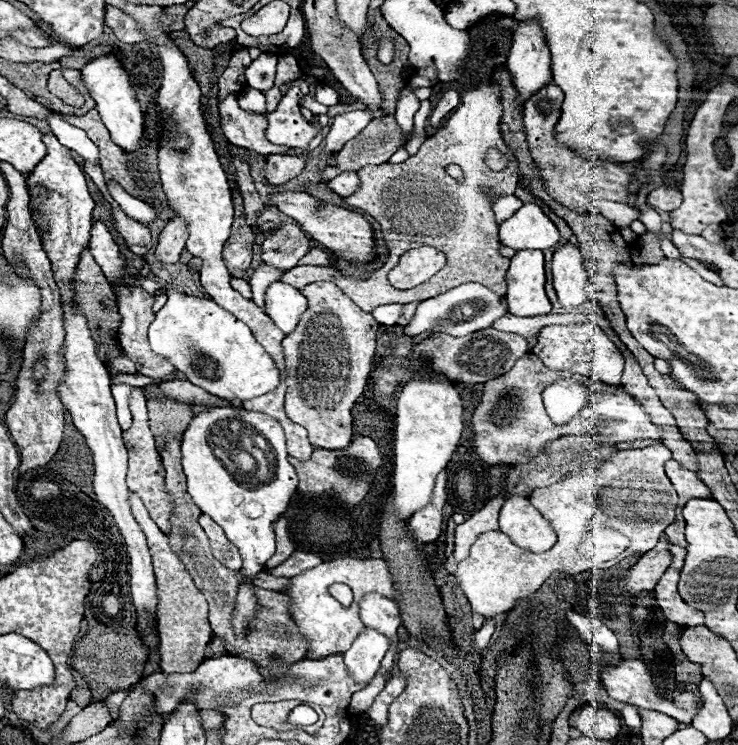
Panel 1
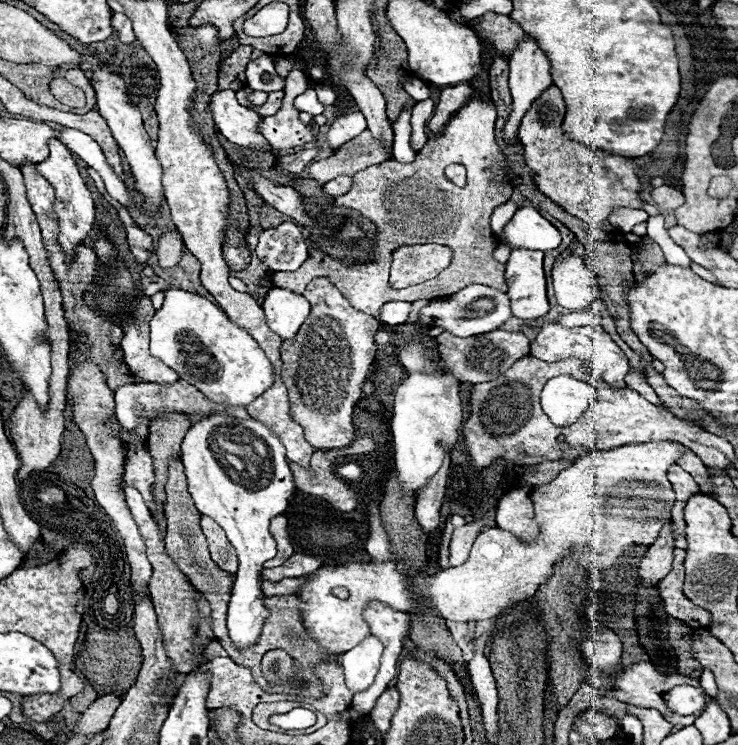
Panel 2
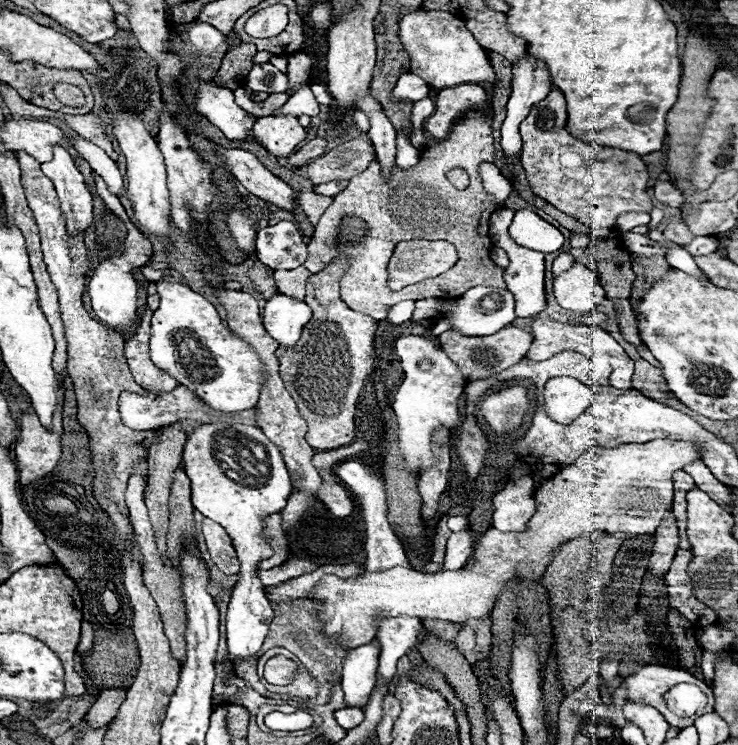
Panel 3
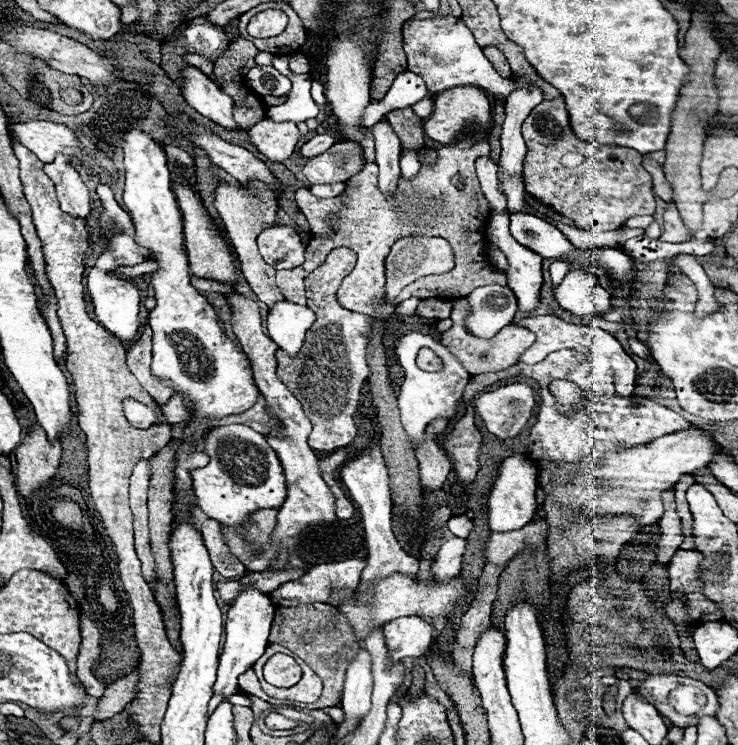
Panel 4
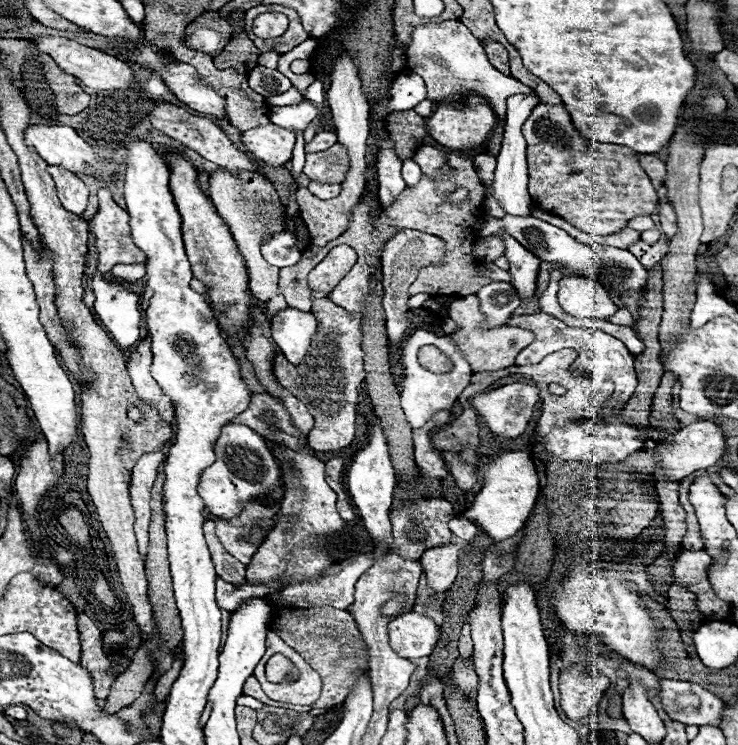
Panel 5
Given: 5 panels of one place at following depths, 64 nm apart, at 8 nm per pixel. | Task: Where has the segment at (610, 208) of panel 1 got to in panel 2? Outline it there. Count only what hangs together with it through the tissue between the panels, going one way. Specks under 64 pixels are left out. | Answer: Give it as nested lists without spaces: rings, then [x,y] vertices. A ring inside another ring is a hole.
[[[616,208],[610,216],[608,222],[612,226],[616,226],[618,230],[622,230],[624,234],[628,234],[632,230],[634,224],[638,222],[646,222],[648,214],[644,210],[636,210],[636,208]]]

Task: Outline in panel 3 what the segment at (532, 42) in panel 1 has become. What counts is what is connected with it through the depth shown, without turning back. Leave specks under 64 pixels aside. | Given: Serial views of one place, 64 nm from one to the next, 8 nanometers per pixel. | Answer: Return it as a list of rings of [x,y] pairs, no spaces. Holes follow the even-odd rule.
[[[524,56],[512,66],[512,94],[510,94],[510,100],[508,100],[508,114],[506,114],[506,120],[502,124],[502,148],[504,148],[504,154],[508,158],[516,158],[520,154],[522,140],[520,140],[520,134],[518,134],[518,126],[530,114],[530,108],[538,100],[546,98],[550,88],[552,88],[550,74],[548,74],[548,68],[542,60],[532,58],[532,56]]]

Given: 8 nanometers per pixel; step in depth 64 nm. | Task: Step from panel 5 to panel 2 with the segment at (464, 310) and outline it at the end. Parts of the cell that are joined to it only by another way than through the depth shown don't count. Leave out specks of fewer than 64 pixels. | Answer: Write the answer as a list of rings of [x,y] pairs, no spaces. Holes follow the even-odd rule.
[[[492,330],[486,334],[470,336],[470,338],[456,338],[448,332],[442,332],[436,336],[434,348],[438,350],[438,356],[444,360],[446,368],[454,378],[460,382],[488,382],[502,376],[516,360],[526,356],[530,352],[530,342],[522,332],[504,332],[504,330]]]

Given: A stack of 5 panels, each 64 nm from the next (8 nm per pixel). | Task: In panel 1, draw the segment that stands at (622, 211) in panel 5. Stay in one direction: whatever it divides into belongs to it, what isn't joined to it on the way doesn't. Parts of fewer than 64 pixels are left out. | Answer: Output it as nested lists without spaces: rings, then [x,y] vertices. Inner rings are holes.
[[[548,84],[540,88],[536,94],[532,94],[524,104],[524,130],[530,144],[530,152],[534,162],[538,164],[542,172],[542,180],[546,184],[546,190],[550,196],[554,196],[560,204],[568,206],[576,212],[596,212],[588,206],[588,198],[604,198],[614,202],[628,202],[630,200],[630,176],[624,172],[622,164],[604,162],[604,160],[586,160],[576,156],[572,150],[558,146],[554,138],[554,126],[560,118],[560,106],[562,106],[564,94],[556,84]]]

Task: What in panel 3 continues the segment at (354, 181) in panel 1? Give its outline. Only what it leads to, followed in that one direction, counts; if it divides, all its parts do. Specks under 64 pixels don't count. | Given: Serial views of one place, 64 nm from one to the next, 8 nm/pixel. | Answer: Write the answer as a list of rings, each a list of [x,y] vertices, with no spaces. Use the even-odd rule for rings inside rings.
[[[334,180],[334,182],[326,182],[326,184],[316,186],[316,194],[320,194],[320,196],[336,196],[336,194],[340,194],[346,186],[348,186],[348,180]]]

